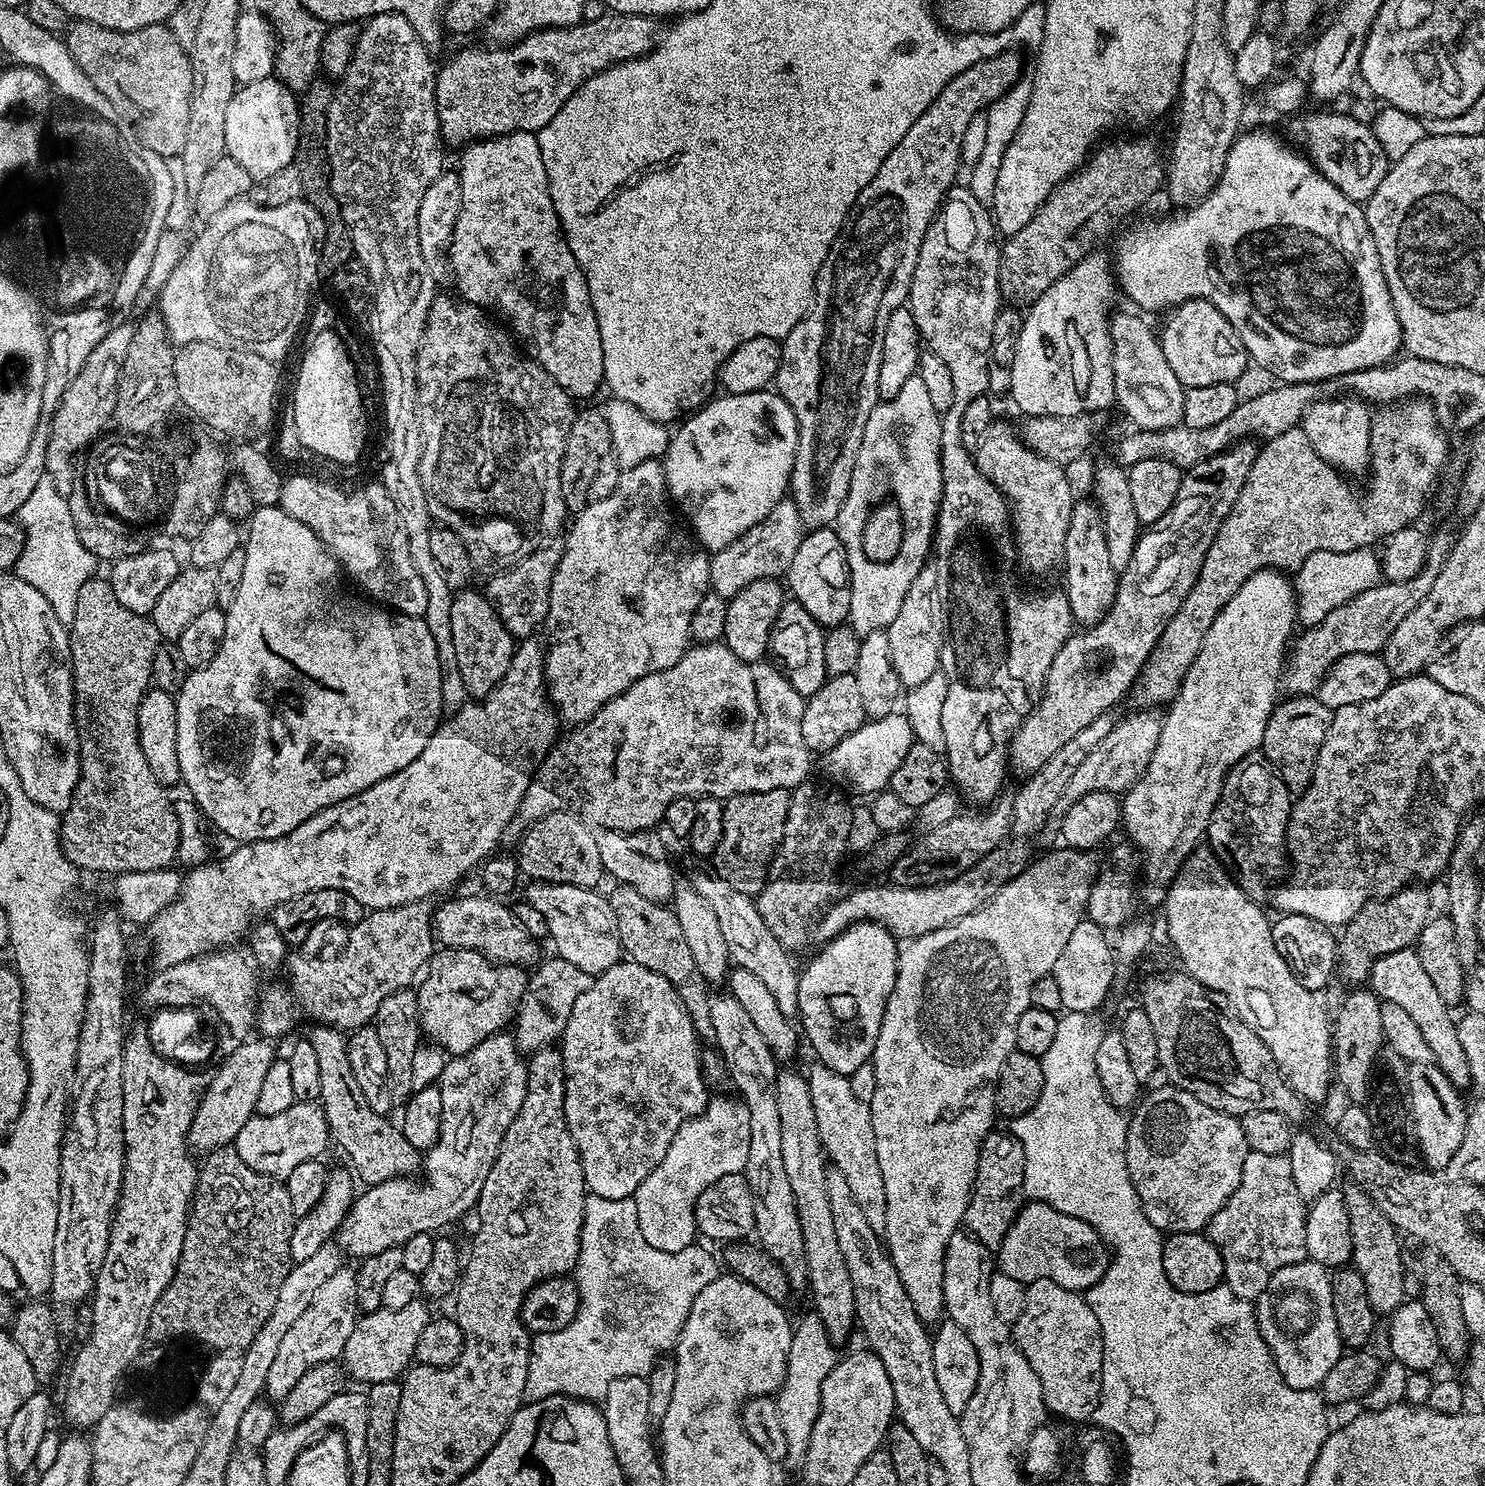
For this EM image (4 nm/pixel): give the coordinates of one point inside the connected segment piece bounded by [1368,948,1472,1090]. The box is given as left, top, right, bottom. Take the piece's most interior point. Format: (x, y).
(1399, 977)

